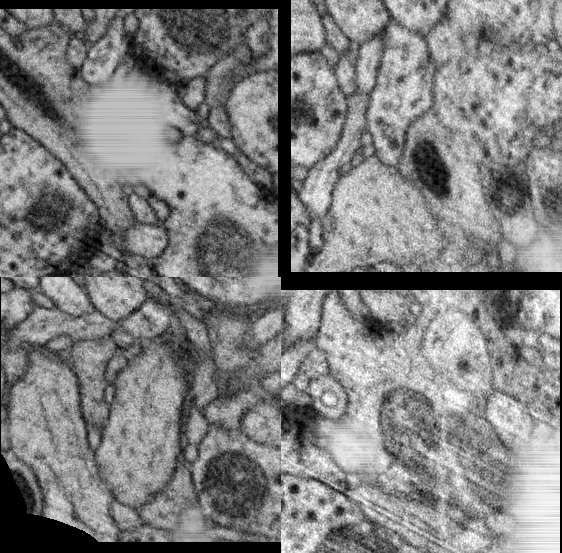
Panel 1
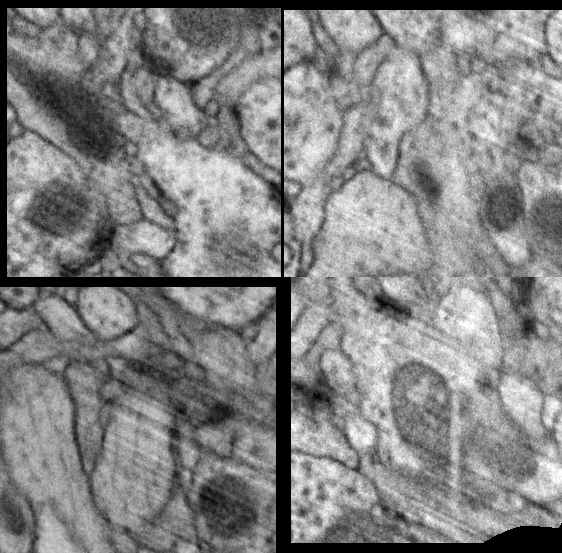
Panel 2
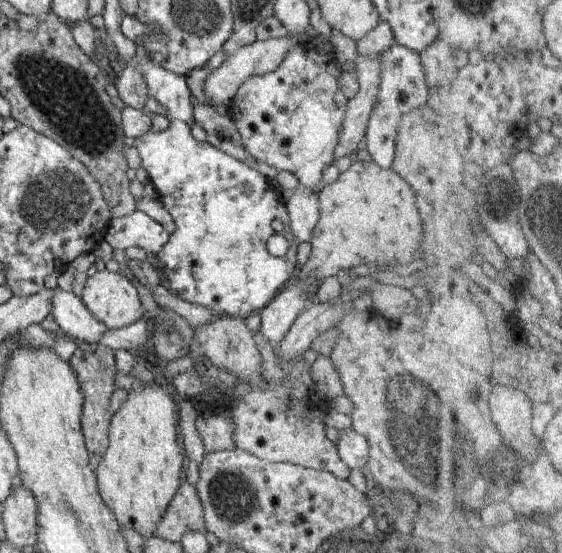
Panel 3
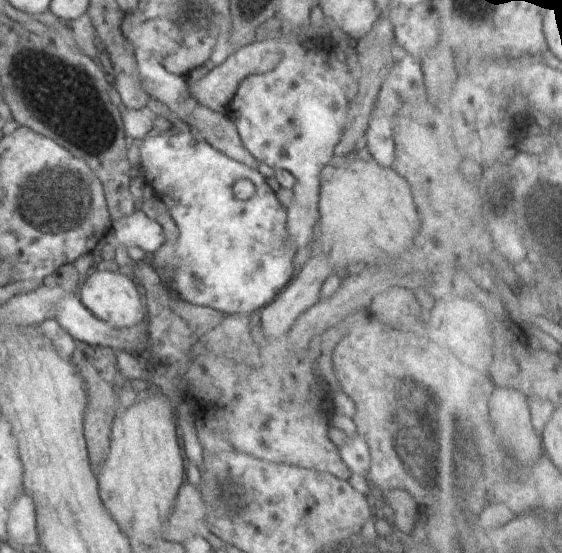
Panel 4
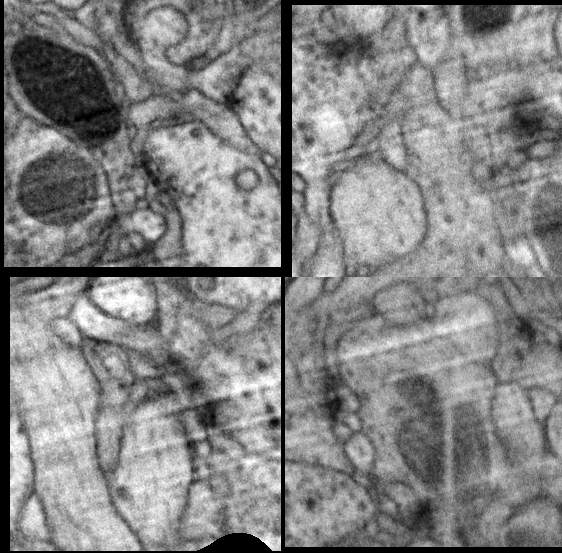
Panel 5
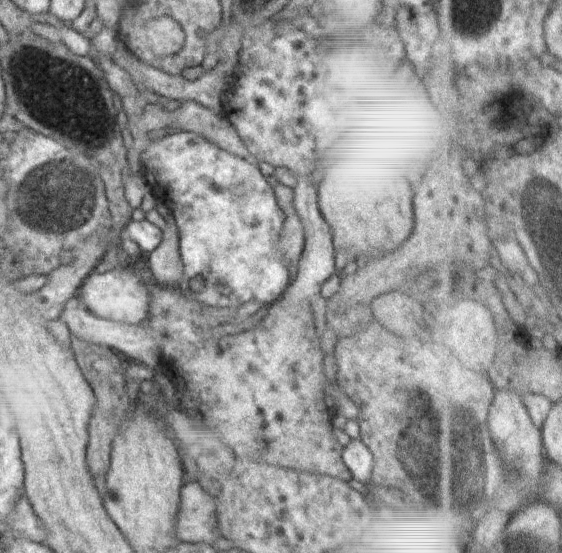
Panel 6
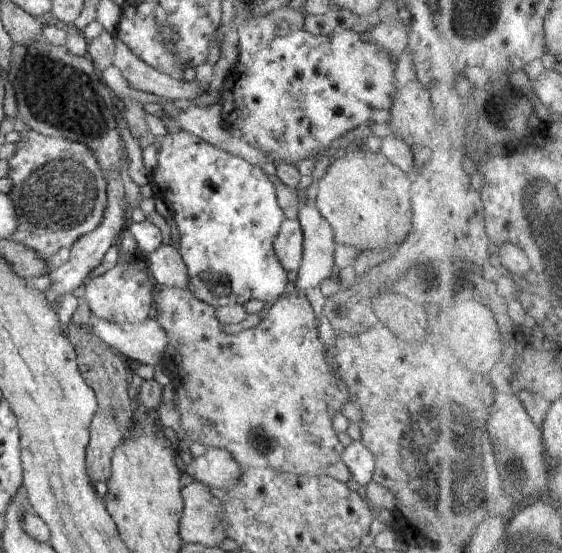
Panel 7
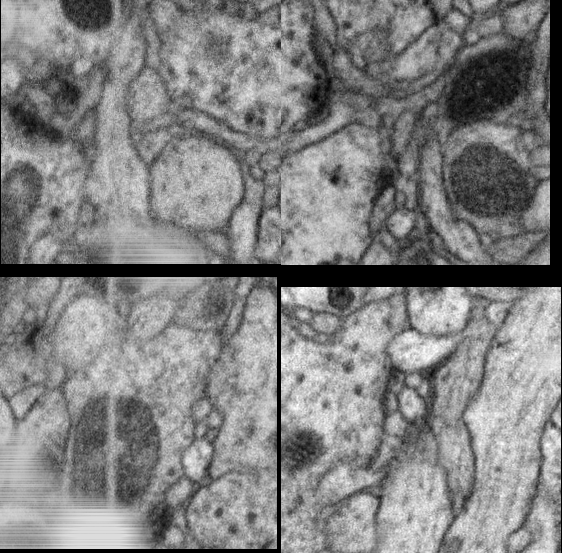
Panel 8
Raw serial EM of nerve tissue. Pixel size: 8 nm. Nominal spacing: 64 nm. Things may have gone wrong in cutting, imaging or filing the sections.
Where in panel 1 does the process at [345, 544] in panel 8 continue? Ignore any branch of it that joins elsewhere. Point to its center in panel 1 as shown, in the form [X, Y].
[164, 511]

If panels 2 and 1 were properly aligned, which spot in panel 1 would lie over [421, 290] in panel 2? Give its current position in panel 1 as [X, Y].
[409, 314]

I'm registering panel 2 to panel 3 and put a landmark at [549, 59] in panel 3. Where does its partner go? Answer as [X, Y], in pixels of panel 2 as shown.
[551, 69]

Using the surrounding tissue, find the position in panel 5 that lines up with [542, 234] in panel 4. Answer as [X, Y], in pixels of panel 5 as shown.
[553, 238]

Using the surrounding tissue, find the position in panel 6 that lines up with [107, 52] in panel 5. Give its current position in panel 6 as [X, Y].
[104, 62]

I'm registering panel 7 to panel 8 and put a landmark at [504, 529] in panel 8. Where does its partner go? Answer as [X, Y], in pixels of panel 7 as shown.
[55, 519]

